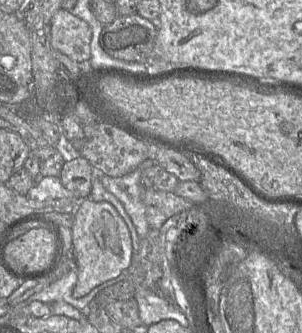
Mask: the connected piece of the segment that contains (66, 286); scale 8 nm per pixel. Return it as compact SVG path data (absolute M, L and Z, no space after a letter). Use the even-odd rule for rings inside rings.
M75 267L60 279L43 288L39 293L32 295L28 300L40 301L49 305L57 301L64 301L81 311L105 288L115 285L126 278L127 270L123 271L118 277L95 287L87 295L77 298L73 295L73 289L78 279L78 271Z

